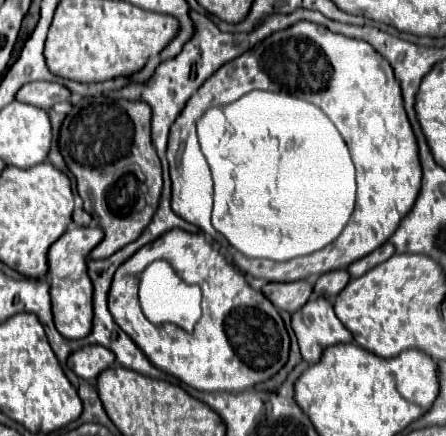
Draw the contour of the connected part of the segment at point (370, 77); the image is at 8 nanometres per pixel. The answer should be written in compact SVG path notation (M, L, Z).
M299 21L291 29L273 33L251 51L223 65L223 69L219 69L185 105L171 129L167 149L173 181L171 207L175 213L213 235L211 173L207 173L207 161L203 161L203 153L199 151L195 127L207 107L227 105L255 89L289 93L305 99L317 105L333 121L355 163L355 213L351 215L347 229L339 235L339 241L333 241L319 253L295 257L285 263L243 259L241 255L235 255L237 267L265 281L289 283L345 269L387 243L415 205L423 179L417 139L403 107L401 83L389 61L385 61L369 43L331 33L329 29L307 21Z

